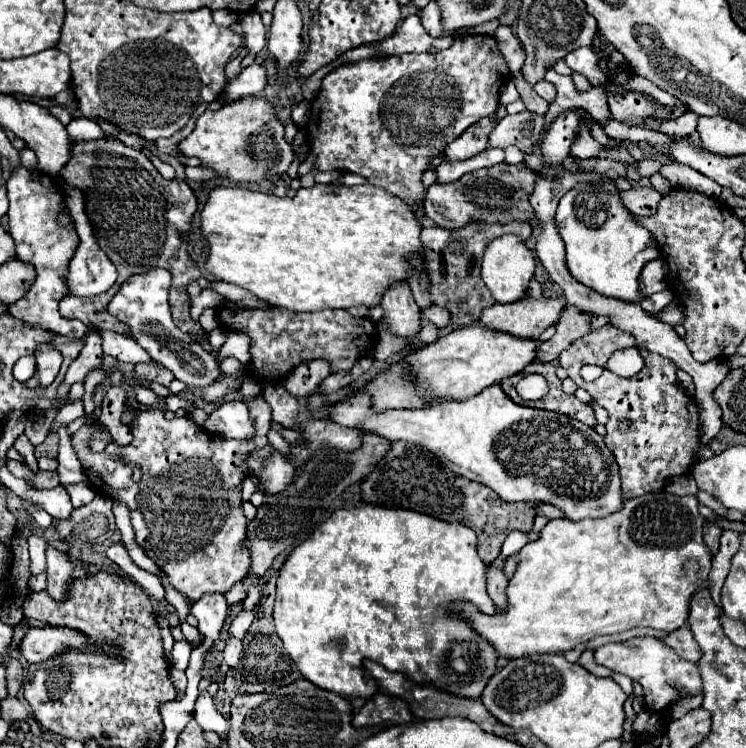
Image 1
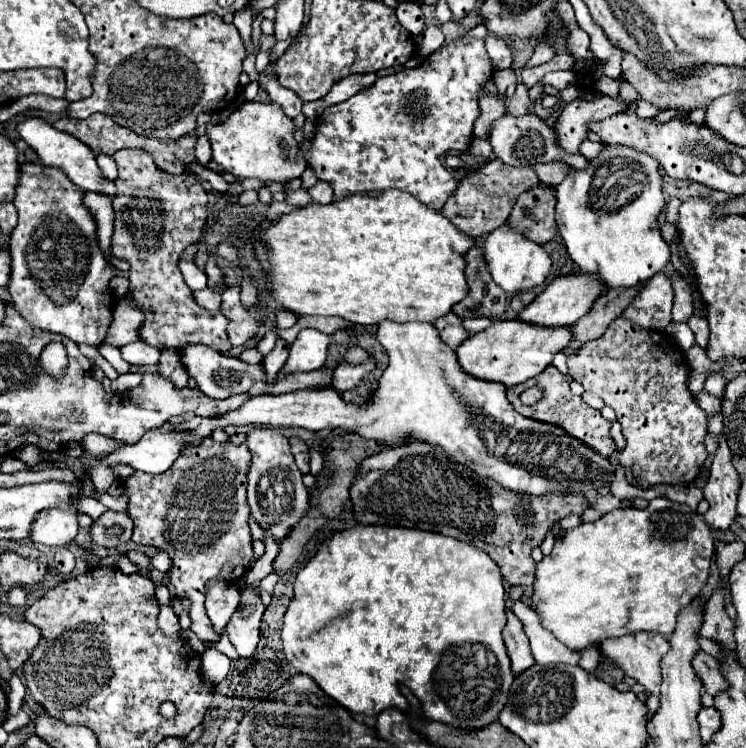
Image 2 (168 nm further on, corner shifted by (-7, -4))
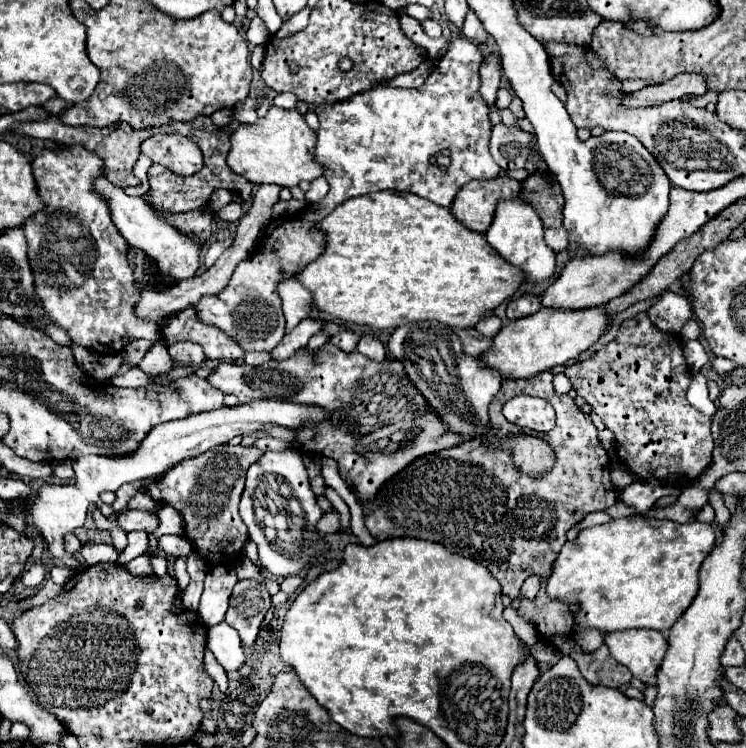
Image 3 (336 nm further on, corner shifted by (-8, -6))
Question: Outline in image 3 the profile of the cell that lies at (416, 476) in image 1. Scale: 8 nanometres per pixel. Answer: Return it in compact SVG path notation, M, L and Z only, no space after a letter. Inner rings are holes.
M551 372L529 380L503 380L501 390L489 406L489 418L499 430L499 436L519 432L503 416L503 404L517 394L533 394L555 406L557 426L551 432L539 434L557 454L557 466L545 478L533 480L521 476L513 468L507 452L491 450L487 440L473 438L455 448L413 460L385 482L371 502L363 504L363 516L375 540L395 536L423 538L481 562L499 580L503 594L511 598L519 598L525 578L537 574L541 578L541 590L535 600L521 598L517 614L535 624L539 636L549 642L549 636L557 632L563 636L573 632L573 622L565 616L565 604L549 600L545 594L545 580L549 578L553 560L567 542L565 532L583 520L585 514L613 506L617 502L617 490L611 484L609 456L597 436L599 430L591 416L579 410L573 398L553 390Z

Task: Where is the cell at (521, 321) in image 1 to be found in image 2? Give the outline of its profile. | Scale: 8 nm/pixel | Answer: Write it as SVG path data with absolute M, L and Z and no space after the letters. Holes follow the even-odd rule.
M584 272L558 276L546 286L544 292L540 292L534 298L532 304L528 304L520 312L520 320L538 324L538 326L554 326L554 328L572 326L576 320L580 320L584 314L588 314L588 308L592 308L596 298L600 298L600 294L604 294L606 290L608 290L608 286L604 286L604 282L600 282L600 278L588 278L588 274L584 274Z

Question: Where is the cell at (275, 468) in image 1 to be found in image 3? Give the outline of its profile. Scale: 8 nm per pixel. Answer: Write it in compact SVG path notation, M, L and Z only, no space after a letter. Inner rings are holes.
M267 450L261 460L257 460L255 464L249 466L247 470L247 482L245 482L245 490L241 496L241 504L239 504L239 512L243 522L249 528L249 538L257 544L259 548L259 562L263 568L267 568L271 574L275 576L291 576L297 574L315 552L323 552L325 542L315 538L315 524L321 518L321 508L315 500L315 494L309 486L309 478L301 460L301 454L297 450Z

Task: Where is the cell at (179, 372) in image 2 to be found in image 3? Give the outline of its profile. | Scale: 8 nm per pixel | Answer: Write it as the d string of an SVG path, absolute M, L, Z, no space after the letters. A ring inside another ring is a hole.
M179 342L179 344L169 346L169 356L179 366L199 368L205 362L203 348L199 344L193 344L193 342Z

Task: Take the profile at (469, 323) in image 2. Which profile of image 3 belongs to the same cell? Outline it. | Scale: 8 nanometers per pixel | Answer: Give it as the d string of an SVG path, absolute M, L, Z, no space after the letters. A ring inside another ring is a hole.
M497 316L485 318L475 326L475 330L481 332L483 336L495 336L495 332L499 332L499 328L501 328L501 320Z

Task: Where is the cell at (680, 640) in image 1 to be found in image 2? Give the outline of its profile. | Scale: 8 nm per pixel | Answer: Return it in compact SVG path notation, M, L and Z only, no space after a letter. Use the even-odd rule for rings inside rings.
M700 650L700 652L696 654L692 666L694 666L696 674L702 678L708 694L716 696L716 694L728 690L728 680L724 678L724 674L722 674L720 664L718 664L716 658L712 658L712 656L708 656L706 652Z

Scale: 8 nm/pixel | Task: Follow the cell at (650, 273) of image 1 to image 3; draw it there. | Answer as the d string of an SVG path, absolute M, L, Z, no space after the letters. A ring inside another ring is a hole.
M665 290L647 310L649 320L667 334L679 334L683 324L691 318L691 304L687 296Z

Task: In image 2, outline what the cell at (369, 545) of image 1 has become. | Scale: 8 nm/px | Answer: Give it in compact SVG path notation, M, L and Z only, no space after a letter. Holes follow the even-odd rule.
M356 524L350 530L334 534L328 542L324 542L318 554L298 572L294 582L294 598L288 604L284 614L284 626L280 632L282 646L286 660L302 674L308 674L330 698L334 698L340 706L344 706L352 716L366 714L378 716L386 708L398 708L404 714L408 712L408 702L402 698L400 684L408 686L412 694L420 702L418 716L448 724L450 728L458 730L480 730L488 726L488 722L496 722L500 710L504 710L504 702L508 700L508 690L512 686L512 672L510 672L510 658L506 654L506 646L502 640L502 628L506 624L506 610L504 610L504 586L500 568L496 562L484 554L482 550L474 548L472 544L460 542L450 536L442 536L436 532L422 532L412 528L398 528L398 526L362 526ZM488 658L496 658L496 662L488 662Z

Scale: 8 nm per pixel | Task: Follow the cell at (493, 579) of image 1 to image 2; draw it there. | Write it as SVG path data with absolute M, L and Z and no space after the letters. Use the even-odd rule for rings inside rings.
M508 610L506 616L508 616L508 624L506 624L502 636L504 636L508 656L510 656L510 662L512 662L512 674L516 676L516 674L522 674L524 670L528 670L534 664L534 656L532 656L532 650L530 650L530 642L524 634L522 622L516 618L516 614L512 610Z

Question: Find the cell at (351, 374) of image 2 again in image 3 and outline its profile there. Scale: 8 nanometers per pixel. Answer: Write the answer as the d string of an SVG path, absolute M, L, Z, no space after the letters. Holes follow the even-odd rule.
M363 336L357 344L357 352L361 352L363 356L367 356L373 362L383 362L385 360L385 346L373 336Z

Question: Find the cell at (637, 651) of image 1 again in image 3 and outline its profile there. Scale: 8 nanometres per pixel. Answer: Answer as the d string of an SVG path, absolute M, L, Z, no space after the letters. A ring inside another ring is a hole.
M621 630L605 634L611 656L625 664L635 678L655 686L657 670L667 652L667 640L657 630Z

